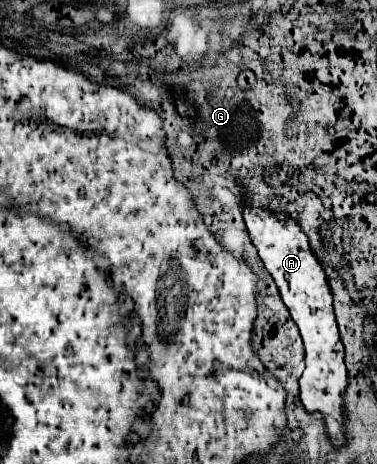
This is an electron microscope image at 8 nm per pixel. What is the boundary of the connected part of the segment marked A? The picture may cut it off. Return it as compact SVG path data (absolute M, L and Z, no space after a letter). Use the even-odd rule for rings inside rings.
M245 209L243 211L247 229L251 233L253 245L259 251L265 269L275 279L281 299L291 311L297 323L303 343L305 343L305 371L299 379L301 403L307 411L321 411L327 421L327 433L335 445L343 443L343 415L341 415L341 395L347 387L347 369L343 363L343 345L339 339L339 329L333 317L331 291L325 273L309 249L309 241L297 223L277 221L271 211L265 209Z

